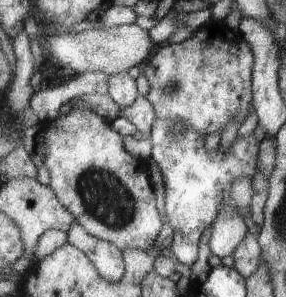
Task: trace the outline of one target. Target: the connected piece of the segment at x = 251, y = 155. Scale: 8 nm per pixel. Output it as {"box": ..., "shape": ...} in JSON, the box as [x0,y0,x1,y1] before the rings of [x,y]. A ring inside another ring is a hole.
{"box":[149,117,260,267],"shape":[[[156,117],[156,121],[152,126],[152,134],[149,137],[151,144],[153,144],[152,160],[160,165],[166,184],[166,214],[174,232],[171,255],[174,256],[176,262],[190,267],[197,262],[199,244],[201,244],[201,238],[203,238],[205,230],[213,228],[226,207],[230,207],[235,211],[238,210],[239,206],[237,206],[237,200],[231,194],[231,188],[233,188],[233,182],[237,178],[243,178],[244,176],[252,181],[253,176],[257,174],[257,170],[259,170],[260,142],[257,142],[255,134],[250,133],[247,136],[236,137],[232,145],[227,149],[218,145],[214,150],[207,150],[205,137],[193,127],[189,128],[189,130],[185,128],[183,132],[177,133],[178,137],[176,139],[171,139],[168,134],[170,133],[169,128],[171,128],[172,124],[171,119]]]}

